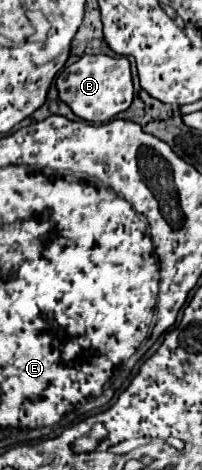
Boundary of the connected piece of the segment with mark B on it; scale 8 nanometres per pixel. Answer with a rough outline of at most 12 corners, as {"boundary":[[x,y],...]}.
{"boundary":[[83,56],[57,76],[59,98],[103,124],[133,100],[127,58]]}

